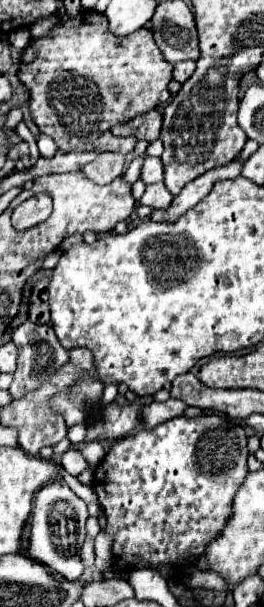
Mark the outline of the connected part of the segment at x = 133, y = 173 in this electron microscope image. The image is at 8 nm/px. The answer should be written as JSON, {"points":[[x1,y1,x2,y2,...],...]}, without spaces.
{"points":[[141,155,141,157,137,157,137,159,131,161,129,169,127,169,125,175,123,175,123,181,125,181,125,183,133,185,133,183,139,179,139,171,141,171,141,161,143,161,143,159,145,159,145,155]]}

